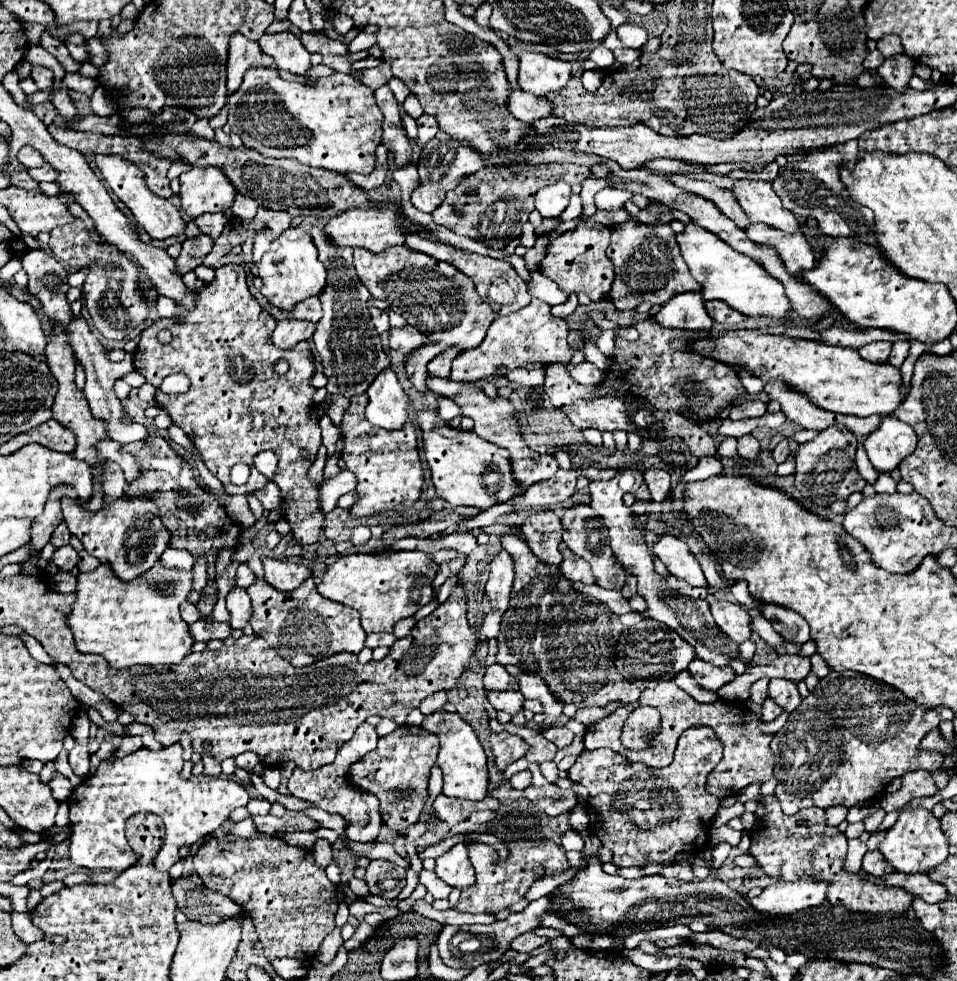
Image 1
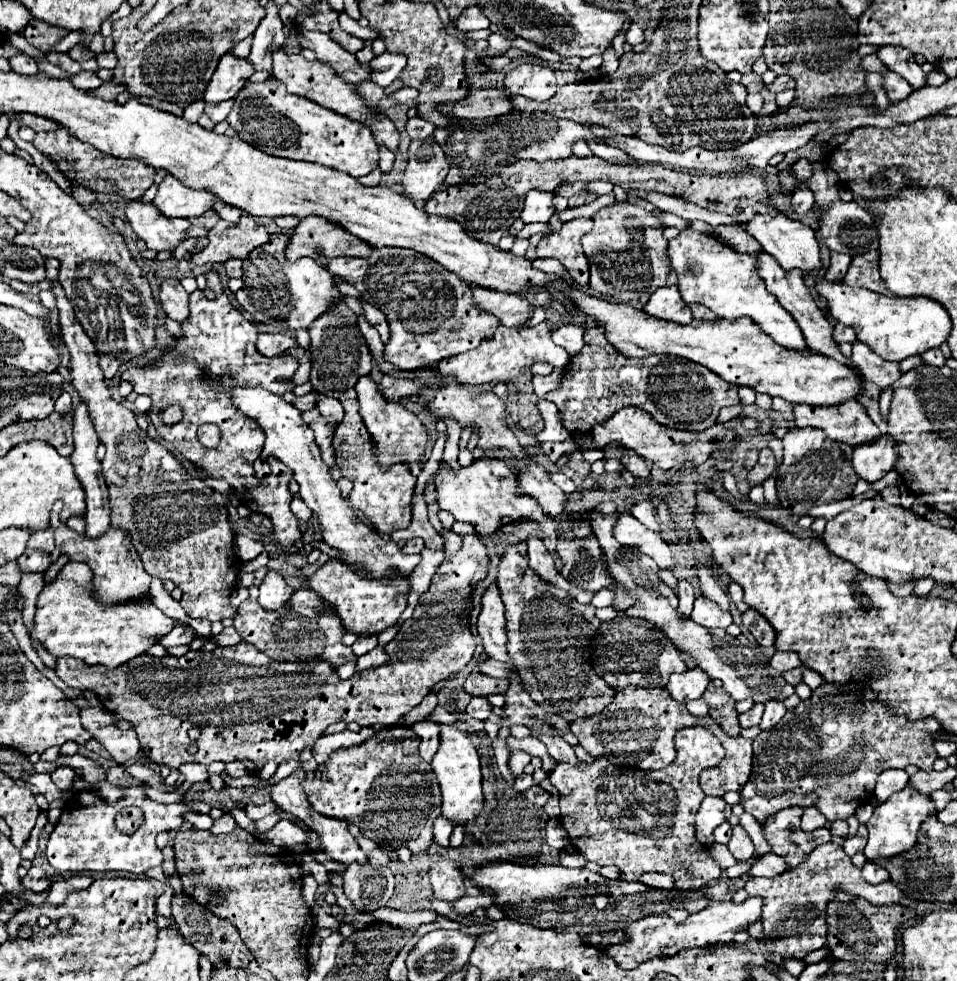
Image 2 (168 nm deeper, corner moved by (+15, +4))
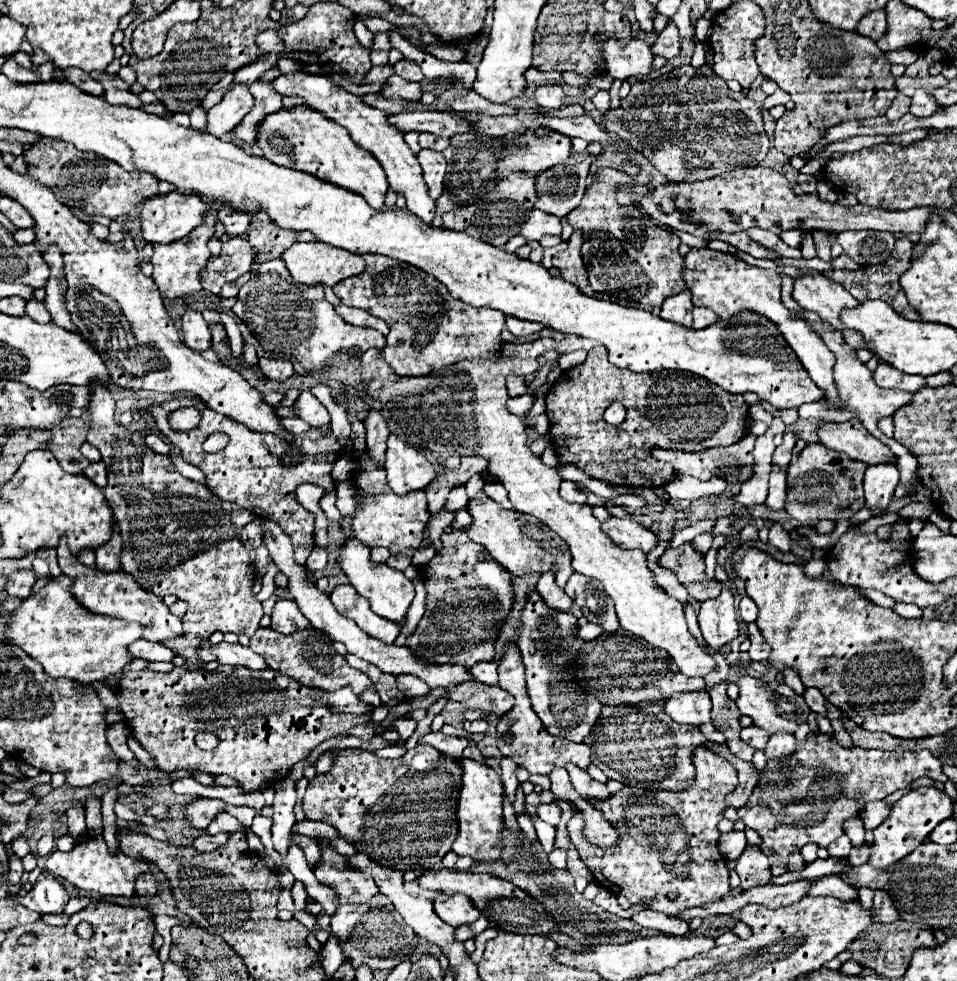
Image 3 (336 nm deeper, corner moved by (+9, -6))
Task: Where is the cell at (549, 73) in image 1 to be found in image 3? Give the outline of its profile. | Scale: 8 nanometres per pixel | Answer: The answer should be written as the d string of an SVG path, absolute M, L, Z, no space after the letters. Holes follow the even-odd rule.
M548 84L548 86L540 86L536 88L534 92L534 100L538 102L540 108L546 108L546 110L552 110L552 108L560 108L564 104L564 90L562 86L558 84Z

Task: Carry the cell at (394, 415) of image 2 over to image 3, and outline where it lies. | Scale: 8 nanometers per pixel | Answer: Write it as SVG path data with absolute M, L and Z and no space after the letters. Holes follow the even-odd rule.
M396 434L388 438L384 470L388 474L388 486L400 496L422 490L436 478L434 466L426 460L426 456L420 456L418 450L414 450Z

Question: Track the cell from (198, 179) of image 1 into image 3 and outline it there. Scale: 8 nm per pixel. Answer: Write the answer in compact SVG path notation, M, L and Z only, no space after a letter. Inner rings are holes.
M170 192L168 196L152 198L144 202L140 220L142 220L142 238L148 244L170 244L174 240L182 240L190 230L194 230L198 224L202 224L204 214L208 210L208 204L202 202L200 196L194 194L180 194L180 192Z

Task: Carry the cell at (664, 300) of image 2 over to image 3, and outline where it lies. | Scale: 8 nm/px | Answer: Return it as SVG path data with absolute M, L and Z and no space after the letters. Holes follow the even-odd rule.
M688 290L676 294L676 296L670 296L666 298L666 302L662 304L662 312L660 312L660 318L664 320L670 320L670 322L678 322L678 324L684 324L684 326L690 326L692 324L692 296Z

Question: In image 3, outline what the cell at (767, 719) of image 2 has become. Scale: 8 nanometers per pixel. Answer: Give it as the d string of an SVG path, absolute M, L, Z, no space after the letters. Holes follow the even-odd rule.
M776 732L770 736L768 746L764 750L768 760L788 760L796 748L796 738L788 732Z

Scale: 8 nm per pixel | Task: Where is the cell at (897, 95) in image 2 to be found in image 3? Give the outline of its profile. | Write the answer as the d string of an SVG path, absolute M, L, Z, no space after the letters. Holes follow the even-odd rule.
M916 92L912 96L912 106L910 112L918 118L926 118L932 116L936 110L940 110L940 104L930 96L930 92Z

